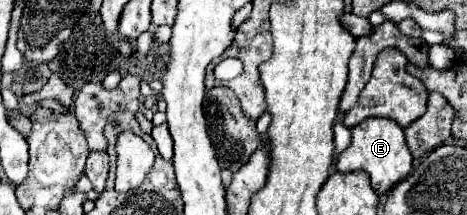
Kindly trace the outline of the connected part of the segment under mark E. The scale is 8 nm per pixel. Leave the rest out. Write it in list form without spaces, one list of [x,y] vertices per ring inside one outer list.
[[[366,118],[362,124],[352,128],[352,142],[342,154],[338,154],[334,166],[338,172],[368,172],[374,192],[386,194],[392,186],[396,186],[412,172],[412,154],[404,142],[404,130],[394,120]]]

